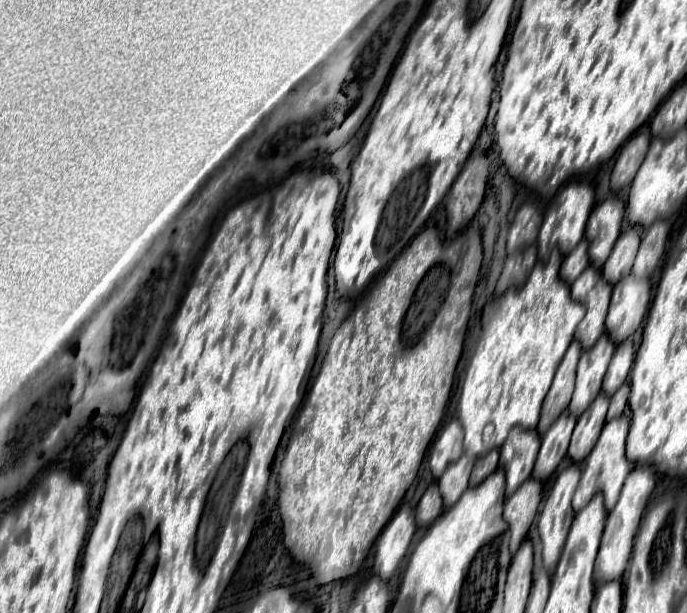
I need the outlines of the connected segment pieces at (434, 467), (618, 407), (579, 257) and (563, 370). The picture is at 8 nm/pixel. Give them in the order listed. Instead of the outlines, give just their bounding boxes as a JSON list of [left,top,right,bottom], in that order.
[[428,418,464,478],[608,384,628,418],[560,238,590,284],[538,340,580,434]]

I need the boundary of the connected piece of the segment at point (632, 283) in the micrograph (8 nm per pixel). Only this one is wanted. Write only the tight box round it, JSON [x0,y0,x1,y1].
[606,274,650,344]

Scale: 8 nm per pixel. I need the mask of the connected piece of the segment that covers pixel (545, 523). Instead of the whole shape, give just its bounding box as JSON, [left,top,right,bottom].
[538,464,580,574]

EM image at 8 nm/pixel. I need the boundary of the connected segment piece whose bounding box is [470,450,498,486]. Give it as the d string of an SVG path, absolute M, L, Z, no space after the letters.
M490 450L486 456L478 458L476 466L472 468L472 478L470 478L470 486L478 486L488 474L492 474L498 466L498 450Z

